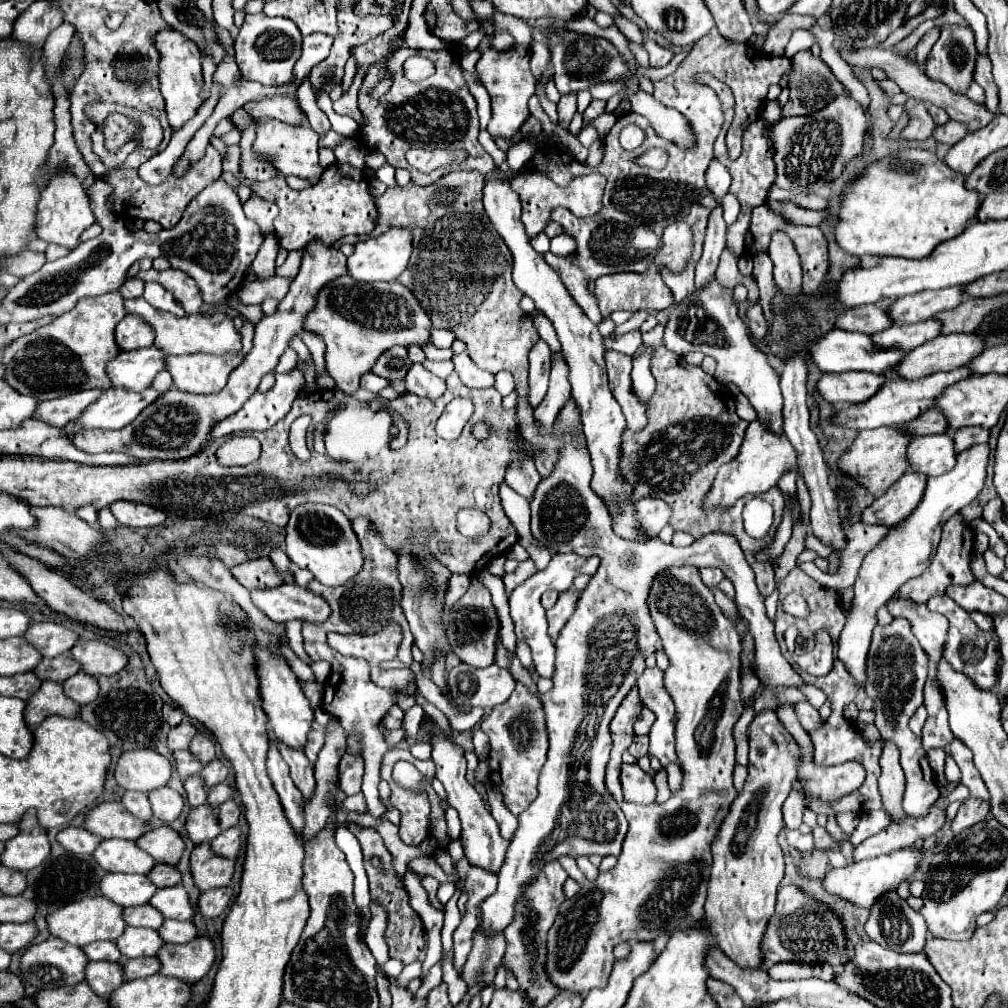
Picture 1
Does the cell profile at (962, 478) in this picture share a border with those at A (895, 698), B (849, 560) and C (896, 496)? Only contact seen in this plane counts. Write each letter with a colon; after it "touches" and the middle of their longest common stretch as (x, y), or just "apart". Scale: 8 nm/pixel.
A: touches (866, 657)
B: touches (869, 552)
C: touches (916, 508)

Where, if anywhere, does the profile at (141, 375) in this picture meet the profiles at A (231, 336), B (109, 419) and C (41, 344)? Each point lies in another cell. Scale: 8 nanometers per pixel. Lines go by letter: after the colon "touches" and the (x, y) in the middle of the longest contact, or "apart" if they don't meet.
A: touches (161, 348)
B: touches (130, 388)
C: touches (106, 368)

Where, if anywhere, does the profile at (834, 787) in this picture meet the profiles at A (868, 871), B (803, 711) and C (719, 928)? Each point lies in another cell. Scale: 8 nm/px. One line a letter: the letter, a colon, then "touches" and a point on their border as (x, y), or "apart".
A: apart
B: touches (799, 721)
C: touches (793, 738)

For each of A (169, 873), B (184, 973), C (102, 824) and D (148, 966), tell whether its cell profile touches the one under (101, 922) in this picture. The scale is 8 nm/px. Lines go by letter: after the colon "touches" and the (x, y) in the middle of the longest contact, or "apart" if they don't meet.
A: apart
B: apart
C: apart
D: apart

